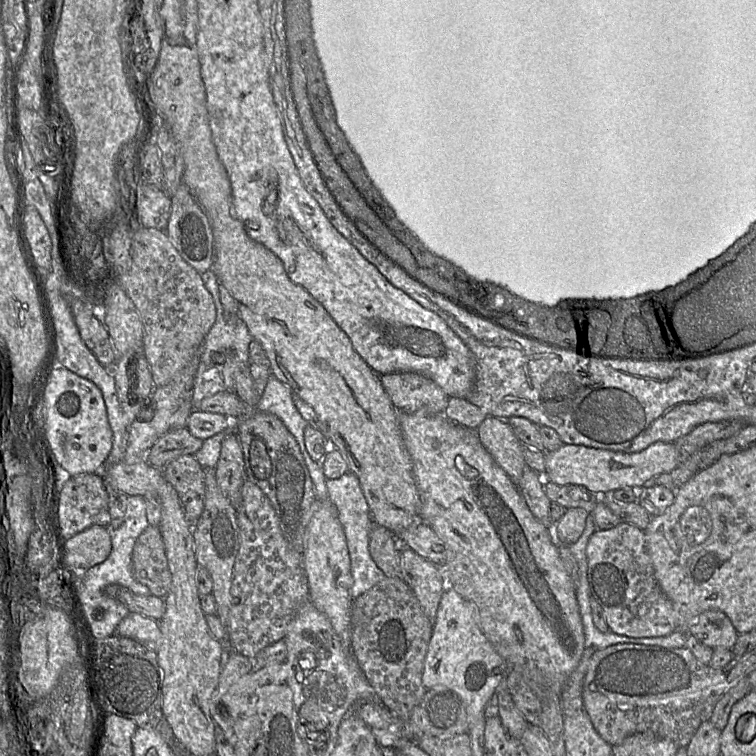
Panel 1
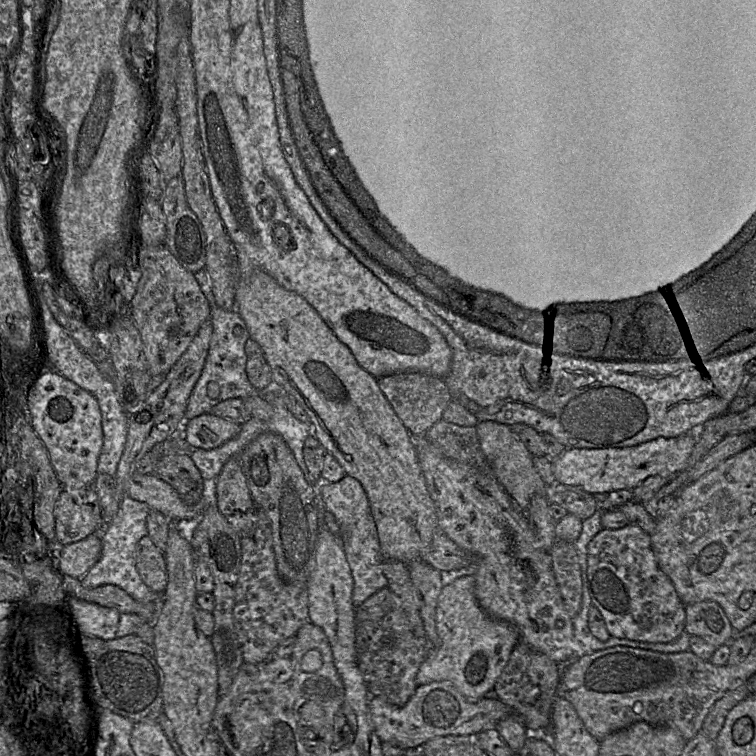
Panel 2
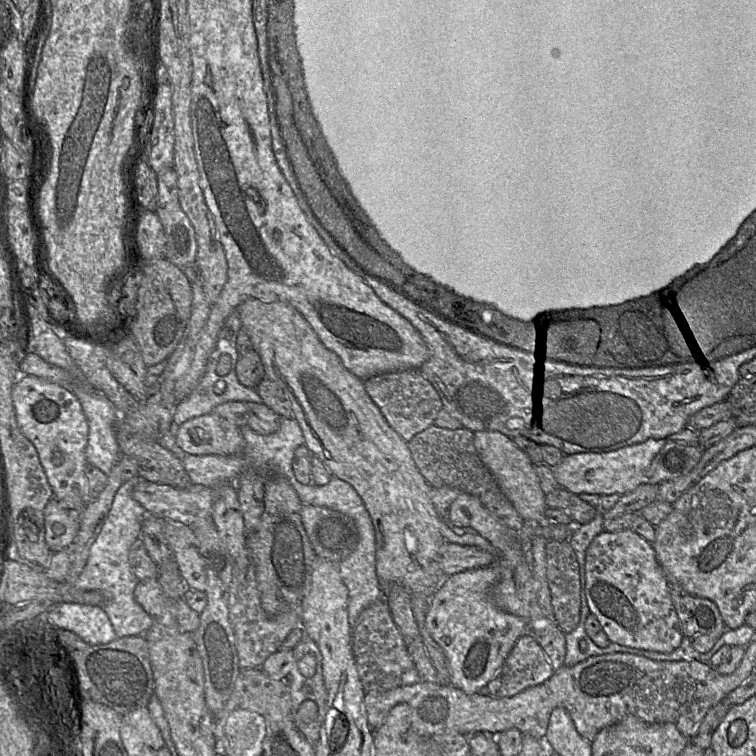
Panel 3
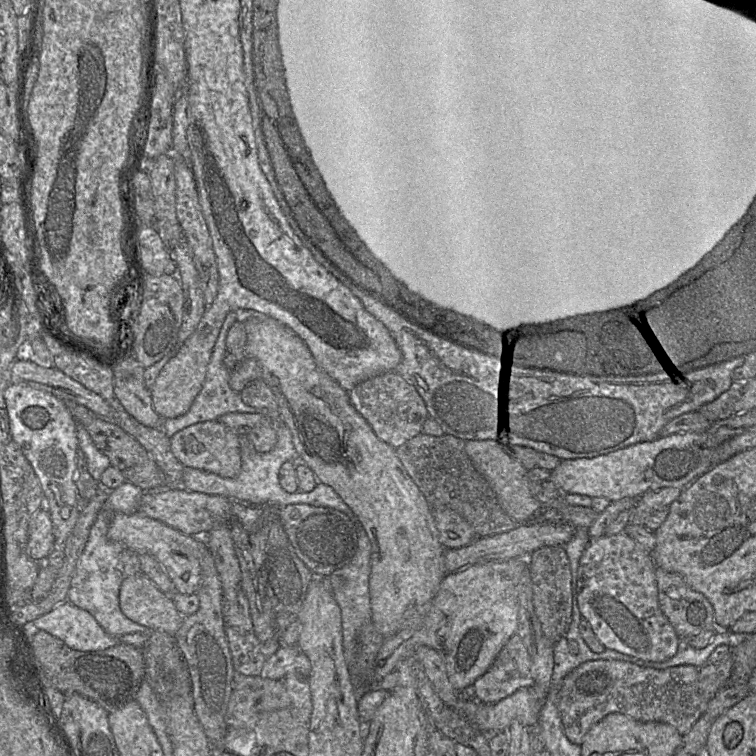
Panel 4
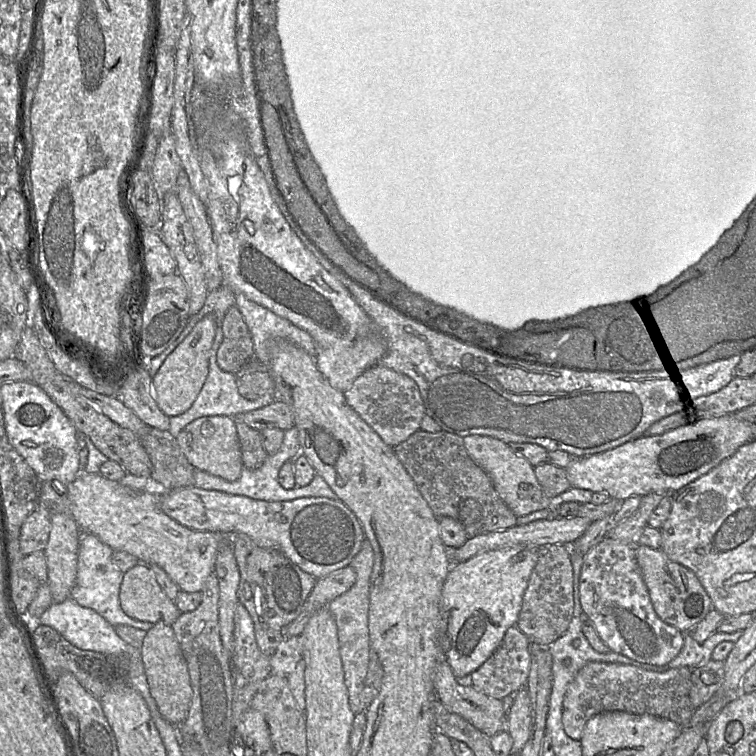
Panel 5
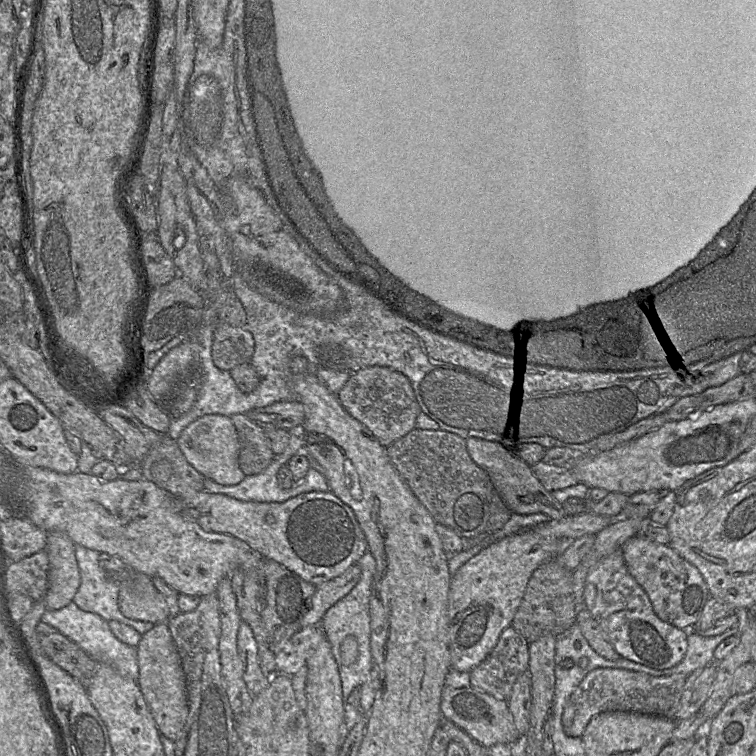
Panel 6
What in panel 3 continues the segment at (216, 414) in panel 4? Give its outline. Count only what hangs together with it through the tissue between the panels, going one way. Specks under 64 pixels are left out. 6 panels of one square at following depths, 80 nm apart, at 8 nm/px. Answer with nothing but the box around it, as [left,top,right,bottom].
[173,312,261,426]

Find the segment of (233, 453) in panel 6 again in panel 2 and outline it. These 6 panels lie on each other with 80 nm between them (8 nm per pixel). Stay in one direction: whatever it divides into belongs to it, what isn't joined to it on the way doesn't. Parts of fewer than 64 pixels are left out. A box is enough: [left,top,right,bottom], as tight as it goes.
[184,413,241,449]

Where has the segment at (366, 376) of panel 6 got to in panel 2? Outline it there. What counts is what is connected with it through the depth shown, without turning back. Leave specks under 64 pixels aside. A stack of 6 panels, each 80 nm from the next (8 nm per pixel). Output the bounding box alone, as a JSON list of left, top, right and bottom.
[378,373,451,436]

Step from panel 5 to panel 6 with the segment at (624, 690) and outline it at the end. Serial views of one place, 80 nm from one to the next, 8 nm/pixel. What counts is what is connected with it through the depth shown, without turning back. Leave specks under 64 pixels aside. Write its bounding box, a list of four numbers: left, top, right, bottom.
[562,668,687,737]

